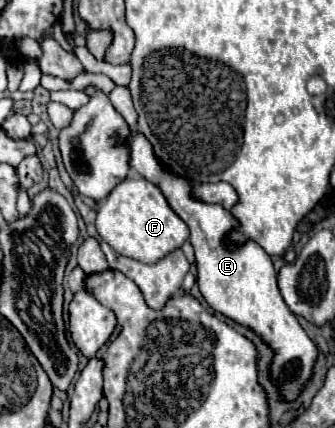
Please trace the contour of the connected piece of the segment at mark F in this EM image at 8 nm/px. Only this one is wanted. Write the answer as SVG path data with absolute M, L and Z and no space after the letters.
M127 177L107 195L97 213L97 233L117 253L141 263L157 263L189 237L187 225L173 213L163 193L143 177Z

